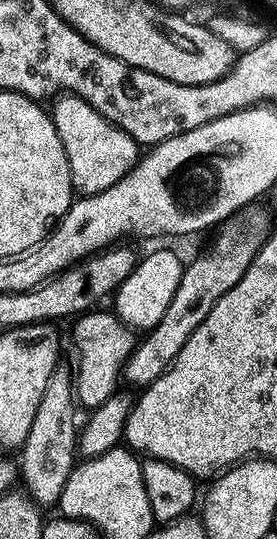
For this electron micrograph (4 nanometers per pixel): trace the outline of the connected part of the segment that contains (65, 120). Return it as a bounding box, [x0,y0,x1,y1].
[51,93,139,195]

